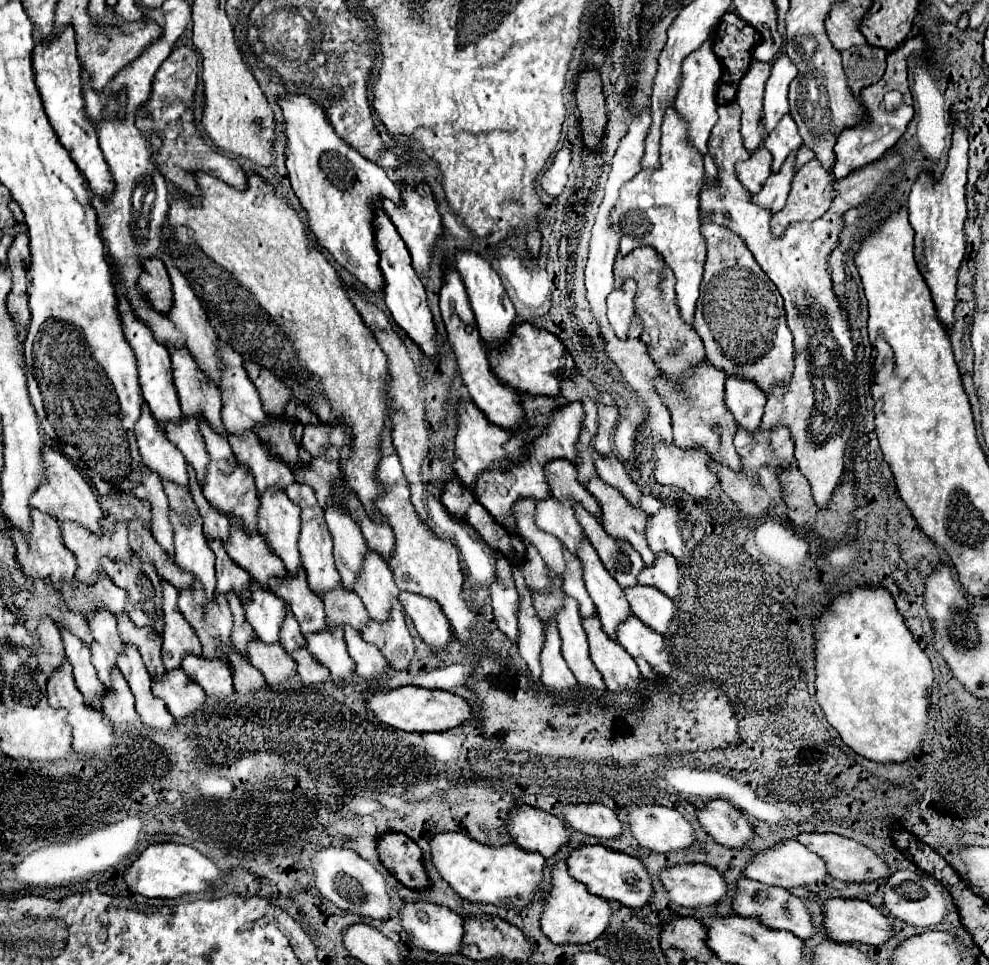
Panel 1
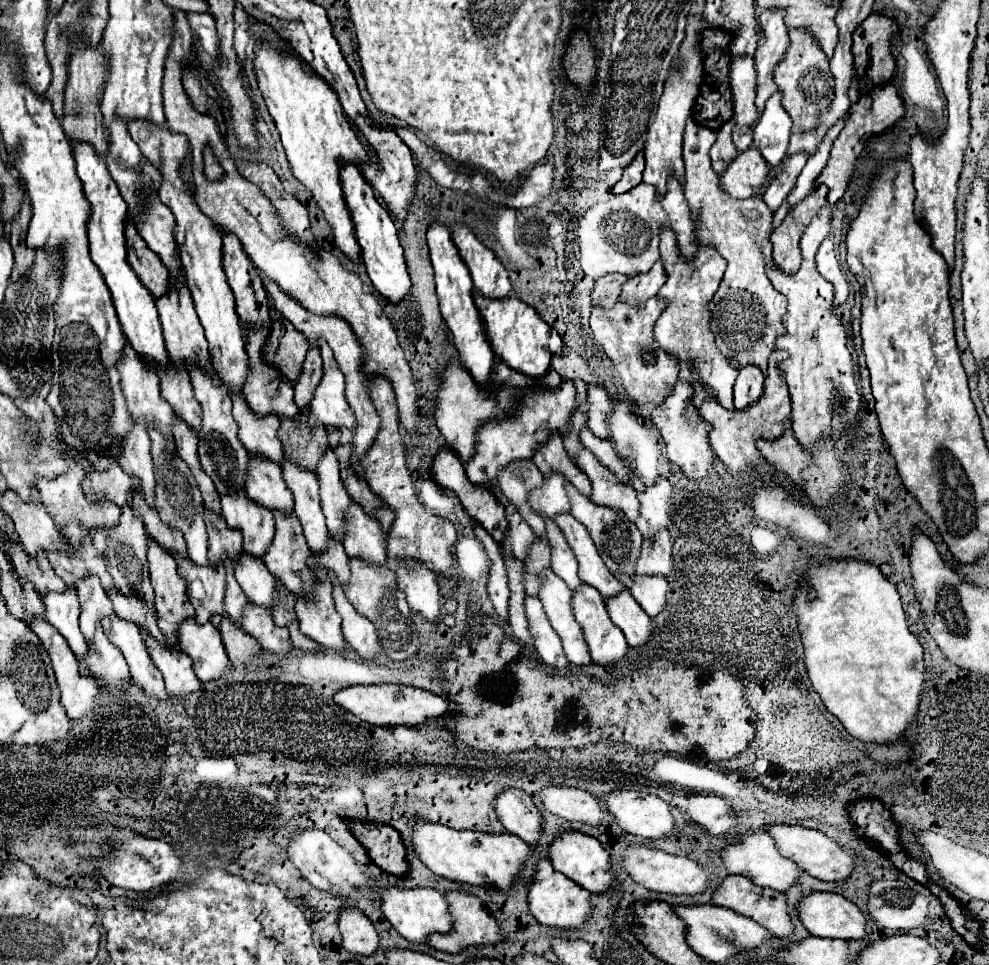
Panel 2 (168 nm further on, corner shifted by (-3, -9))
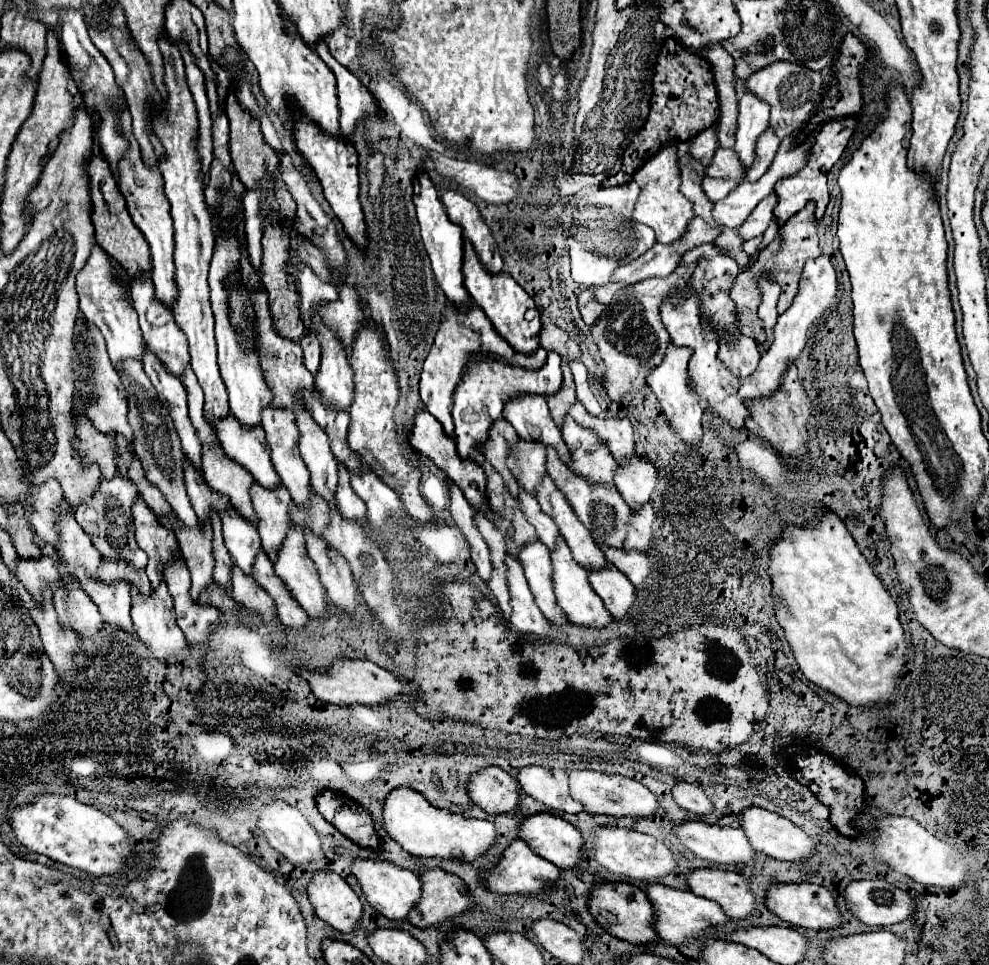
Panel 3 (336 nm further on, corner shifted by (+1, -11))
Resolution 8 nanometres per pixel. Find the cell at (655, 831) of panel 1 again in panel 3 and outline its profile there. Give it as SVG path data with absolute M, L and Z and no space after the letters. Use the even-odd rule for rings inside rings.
M568 771L568 777L570 777L572 797L580 801L584 805L584 811L592 815L610 815L616 819L622 819L622 817L648 819L658 811L656 795L634 779L620 777L620 775L604 775L596 771Z

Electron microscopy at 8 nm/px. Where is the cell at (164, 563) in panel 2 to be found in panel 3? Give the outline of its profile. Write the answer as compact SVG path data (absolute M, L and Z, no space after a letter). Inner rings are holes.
M138 497L134 507L134 527L136 527L136 543L142 547L142 551L148 555L146 575L152 583L152 589L160 585L164 577L164 567L168 567L170 561L180 557L180 551L176 547L176 537L172 531L164 529L156 515L146 507L146 503Z

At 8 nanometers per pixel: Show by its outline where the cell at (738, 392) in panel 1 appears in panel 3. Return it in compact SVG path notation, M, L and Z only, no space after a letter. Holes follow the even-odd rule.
M738 335L736 347L728 347L728 337L720 337L720 351L718 359L732 371L736 377L748 377L756 371L760 361L760 353L756 349L754 339Z

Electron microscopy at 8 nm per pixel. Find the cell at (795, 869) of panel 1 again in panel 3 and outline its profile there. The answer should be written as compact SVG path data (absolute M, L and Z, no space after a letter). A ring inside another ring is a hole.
M686 821L676 829L678 839L688 847L696 857L710 863L726 865L744 865L756 861L756 851L748 843L744 829L706 825L700 821Z

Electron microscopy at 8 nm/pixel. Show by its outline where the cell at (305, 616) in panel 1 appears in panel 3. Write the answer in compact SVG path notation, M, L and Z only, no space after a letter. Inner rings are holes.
M254 483L252 485L252 505L260 519L258 531L260 531L260 539L262 539L262 549L268 555L268 559L274 563L278 559L278 551L292 525L290 493L286 491L284 485L280 485L274 491L270 491L270 489L264 491L264 487Z

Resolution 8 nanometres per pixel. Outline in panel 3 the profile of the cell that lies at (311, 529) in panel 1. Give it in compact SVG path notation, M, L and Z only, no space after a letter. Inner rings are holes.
M272 405L264 409L262 413L262 427L266 431L266 439L268 439L268 445L272 449L272 463L274 463L274 469L276 473L280 475L282 479L282 485L290 491L292 495L292 501L302 507L302 509L308 509L308 503L310 503L310 475L308 475L308 469L298 453L298 427L296 427L296 421L294 421L294 415L286 409L274 409Z

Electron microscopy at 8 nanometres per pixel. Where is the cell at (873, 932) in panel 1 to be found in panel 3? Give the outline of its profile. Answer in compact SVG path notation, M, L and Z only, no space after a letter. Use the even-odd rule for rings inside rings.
M788 883L788 885L772 887L766 895L766 907L794 927L826 931L826 929L836 929L844 923L844 917L840 915L834 895L826 887L812 883Z

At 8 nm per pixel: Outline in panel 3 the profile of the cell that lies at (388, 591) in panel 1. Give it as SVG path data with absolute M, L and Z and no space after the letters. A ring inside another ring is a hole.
M338 463L338 491L336 491L336 505L346 521L364 521L366 519L366 503L352 491L350 487L350 473L344 469L344 465Z

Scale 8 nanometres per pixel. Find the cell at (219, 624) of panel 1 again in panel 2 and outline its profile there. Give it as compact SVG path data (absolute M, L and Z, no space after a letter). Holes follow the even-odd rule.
M174 555L180 575L188 581L188 597L196 609L196 621L204 623L214 615L224 615L224 565L196 565L190 557Z

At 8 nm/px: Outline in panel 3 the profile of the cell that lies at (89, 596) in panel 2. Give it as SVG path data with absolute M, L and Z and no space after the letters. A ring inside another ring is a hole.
M64 503L64 509L60 509L58 527L62 533L62 545L60 545L60 559L64 565L64 571L78 579L80 567L96 579L96 569L100 565L100 553L92 547L90 537L80 529L80 525L74 519L74 507Z

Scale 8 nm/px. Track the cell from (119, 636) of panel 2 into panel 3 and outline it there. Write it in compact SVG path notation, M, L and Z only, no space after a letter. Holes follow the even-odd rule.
M82 571L78 573L78 577L80 577L82 589L88 593L88 597L100 609L104 623L136 637L136 631L132 627L132 619L130 619L130 587L126 583L104 585L102 581L88 579Z

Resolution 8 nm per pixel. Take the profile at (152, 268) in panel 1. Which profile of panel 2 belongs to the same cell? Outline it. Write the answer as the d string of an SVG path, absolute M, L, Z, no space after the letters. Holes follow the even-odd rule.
M126 219L126 249L128 249L128 263L134 273L140 277L144 287L150 289L154 297L160 297L168 291L168 269L160 261L156 253L144 245L144 239L138 235L132 219Z

